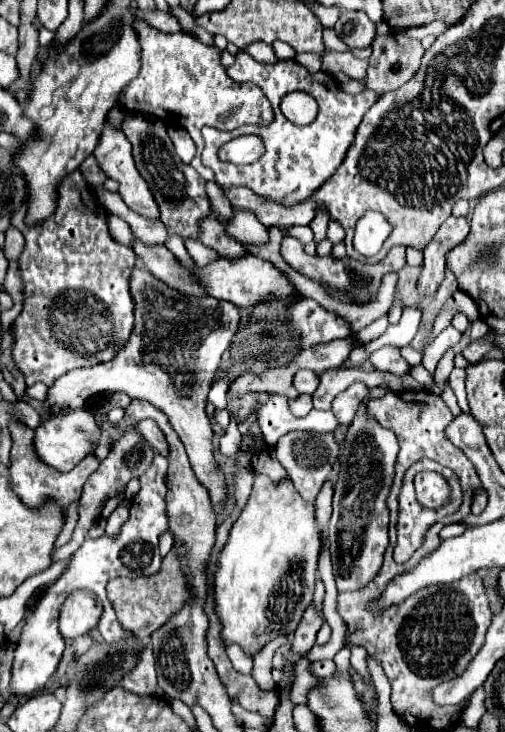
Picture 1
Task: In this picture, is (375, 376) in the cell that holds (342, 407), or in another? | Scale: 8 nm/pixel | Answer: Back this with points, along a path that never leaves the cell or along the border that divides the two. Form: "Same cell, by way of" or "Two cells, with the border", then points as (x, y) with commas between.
Two cells, with the border (331, 410), (335, 397), (339, 393), (346, 391), (347, 387), (357, 383), (364, 383), (370, 388)

